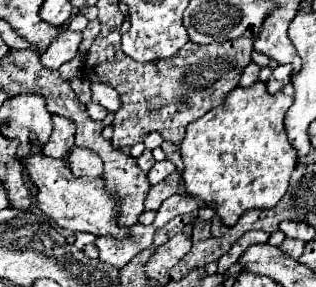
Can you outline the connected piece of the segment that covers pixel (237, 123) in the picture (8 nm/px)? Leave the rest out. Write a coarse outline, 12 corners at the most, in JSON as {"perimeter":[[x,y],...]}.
{"perimeter":[[236,87],[188,125],[184,187],[236,225],[298,163],[292,97]]}

